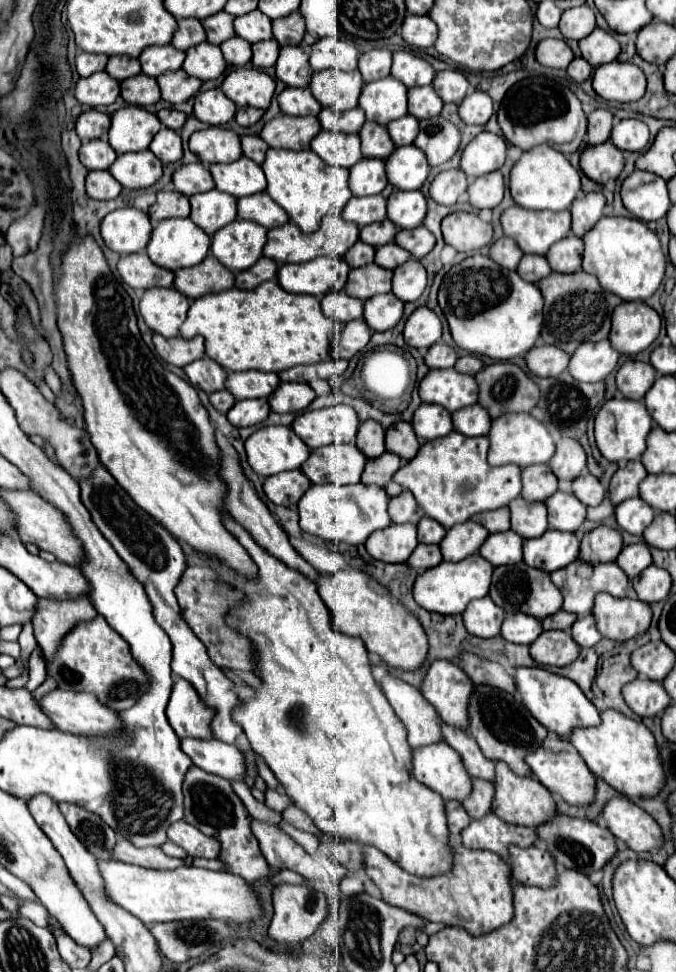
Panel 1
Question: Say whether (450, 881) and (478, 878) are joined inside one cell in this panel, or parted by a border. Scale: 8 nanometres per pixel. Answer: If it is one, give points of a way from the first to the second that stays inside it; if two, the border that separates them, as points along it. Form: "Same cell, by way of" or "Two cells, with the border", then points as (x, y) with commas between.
Same cell, by way of (464, 879)

